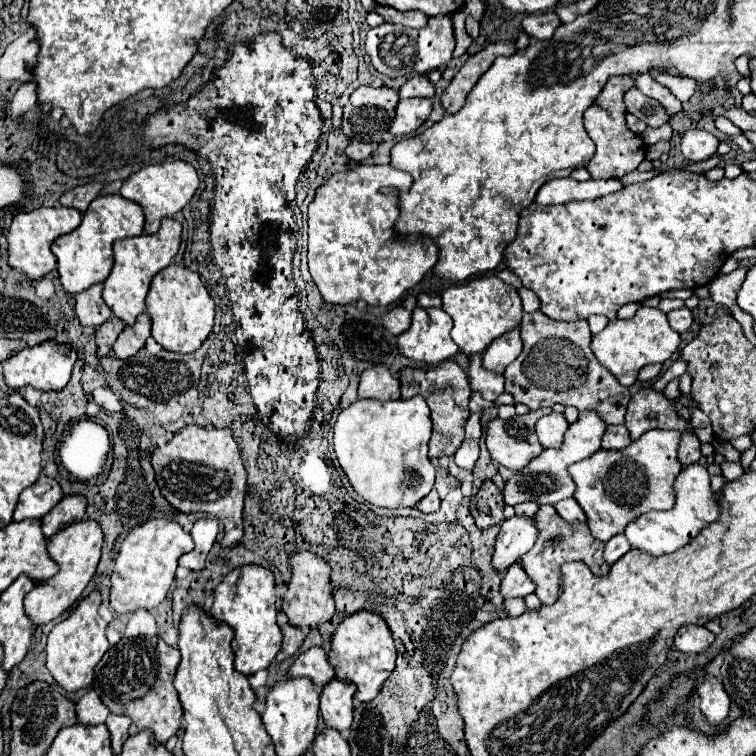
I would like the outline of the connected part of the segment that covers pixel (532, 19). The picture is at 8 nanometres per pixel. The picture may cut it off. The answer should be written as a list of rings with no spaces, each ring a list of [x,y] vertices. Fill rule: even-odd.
[[[543,12],[537,16],[527,16],[523,20],[523,30],[537,40],[549,40],[553,32],[561,26],[561,18],[555,12]]]

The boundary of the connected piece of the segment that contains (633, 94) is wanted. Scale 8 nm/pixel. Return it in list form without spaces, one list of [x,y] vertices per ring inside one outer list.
[[[637,86],[625,92],[625,106],[629,114],[635,114],[643,122],[647,122],[647,126],[651,128],[659,128],[671,120],[667,110],[657,100],[645,96]]]

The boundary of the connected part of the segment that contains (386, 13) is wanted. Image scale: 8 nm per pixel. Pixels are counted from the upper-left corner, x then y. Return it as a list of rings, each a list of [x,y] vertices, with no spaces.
[[[379,6],[377,12],[385,18],[385,22],[413,26],[413,28],[423,28],[429,22],[429,18],[425,14],[421,14],[421,12],[399,12],[399,10],[385,8],[385,6]]]

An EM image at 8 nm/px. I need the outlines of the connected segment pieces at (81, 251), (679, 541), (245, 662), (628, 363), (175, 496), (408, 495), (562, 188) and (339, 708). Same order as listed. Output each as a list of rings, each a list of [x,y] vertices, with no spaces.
[[[121,194],[99,196],[83,214],[83,222],[71,234],[57,238],[51,246],[57,256],[57,270],[61,284],[69,294],[79,294],[97,282],[105,282],[113,268],[113,242],[117,238],[141,236],[145,224],[145,214],[139,204],[125,200]]]
[[[689,464],[681,470],[681,474],[675,478],[675,506],[665,512],[649,512],[645,516],[639,516],[625,528],[625,536],[631,544],[631,548],[641,550],[653,558],[677,552],[679,548],[687,546],[703,528],[707,528],[711,522],[717,520],[721,514],[719,494],[711,490],[711,474],[703,464]]]
[[[247,564],[231,570],[225,580],[215,588],[215,600],[211,606],[211,616],[219,622],[227,622],[233,628],[231,642],[235,654],[235,670],[245,676],[251,676],[259,670],[265,670],[277,656],[281,648],[281,628],[277,624],[275,608],[275,576],[269,568]]]
[[[639,308],[631,320],[611,320],[605,330],[593,338],[591,350],[623,386],[631,386],[643,366],[655,362],[663,364],[677,350],[679,342],[679,334],[669,326],[667,314],[663,314],[659,308]]]
[[[185,426],[163,448],[151,454],[157,484],[163,496],[179,512],[205,512],[225,526],[221,546],[233,546],[243,538],[243,502],[247,496],[247,472],[241,448],[231,430]]]
[[[383,364],[367,368],[361,374],[361,382],[359,382],[361,400],[347,406],[335,422],[333,448],[341,468],[349,476],[349,484],[369,504],[383,506],[383,508],[415,506],[421,498],[425,498],[431,492],[435,484],[435,468],[427,456],[427,444],[429,444],[431,426],[433,426],[431,410],[421,396],[415,396],[409,400],[399,400],[399,396],[401,396],[401,382],[391,376],[389,368],[385,368]]]
[[[557,178],[547,184],[543,184],[537,192],[535,202],[543,206],[551,204],[565,204],[571,200],[589,200],[603,194],[611,194],[615,190],[621,190],[623,184],[619,180],[573,180],[573,178]]]
[[[331,680],[321,692],[321,716],[327,728],[349,730],[353,724],[355,684]]]

